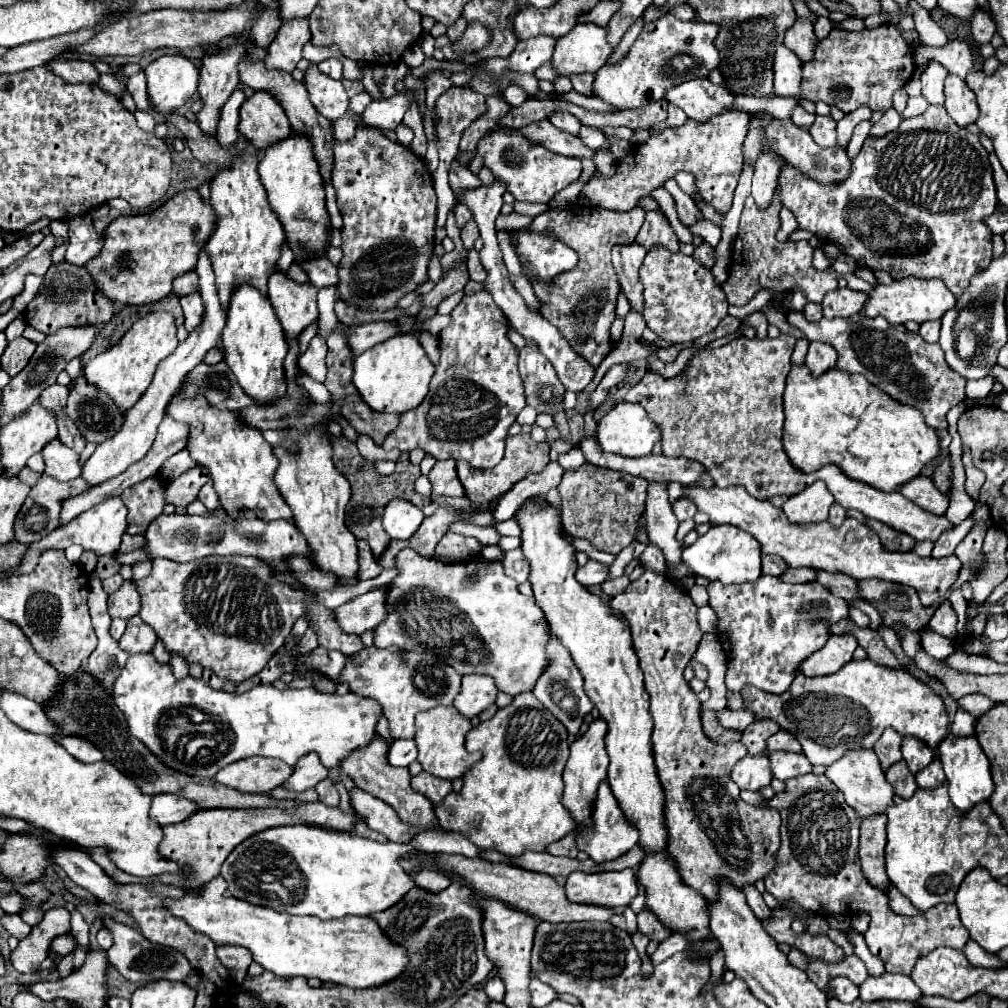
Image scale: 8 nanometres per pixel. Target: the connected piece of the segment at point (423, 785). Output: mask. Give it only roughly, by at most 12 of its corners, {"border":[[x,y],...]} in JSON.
{"border":[[427,772],[411,778],[415,792],[439,804],[449,792],[451,782]]}

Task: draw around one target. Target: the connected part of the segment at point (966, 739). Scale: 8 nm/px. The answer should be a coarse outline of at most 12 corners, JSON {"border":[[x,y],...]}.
{"border":[[975,736],[939,744],[949,798],[961,812],[993,794]]}

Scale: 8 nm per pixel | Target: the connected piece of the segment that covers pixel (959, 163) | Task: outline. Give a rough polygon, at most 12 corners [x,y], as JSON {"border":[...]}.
{"border":[[943,106],[777,196],[859,266],[961,296],[991,262],[987,150]]}

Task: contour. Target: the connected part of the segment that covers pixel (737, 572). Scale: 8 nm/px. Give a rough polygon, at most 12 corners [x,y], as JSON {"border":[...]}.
{"border":[[711,526],[681,564],[725,584],[761,576],[761,546],[737,526]]}

